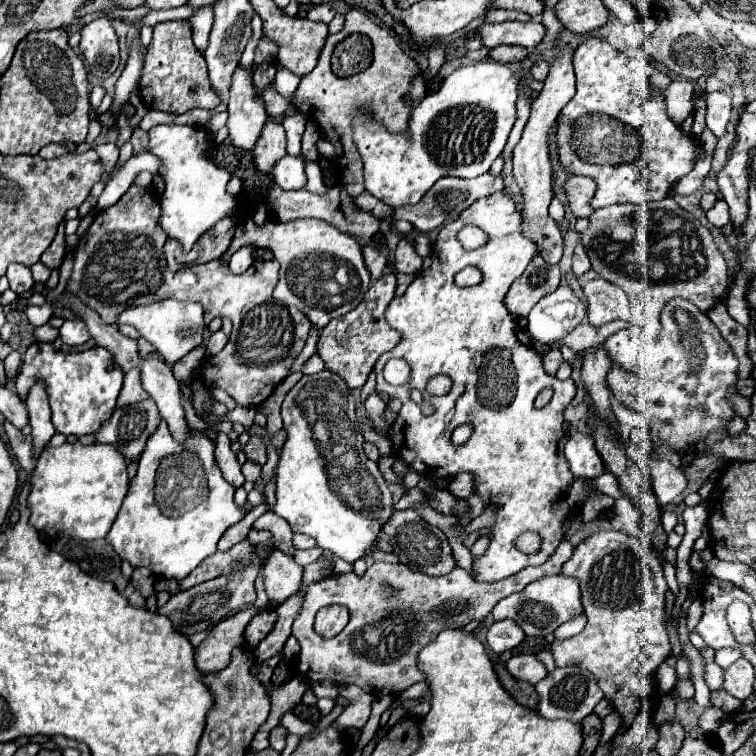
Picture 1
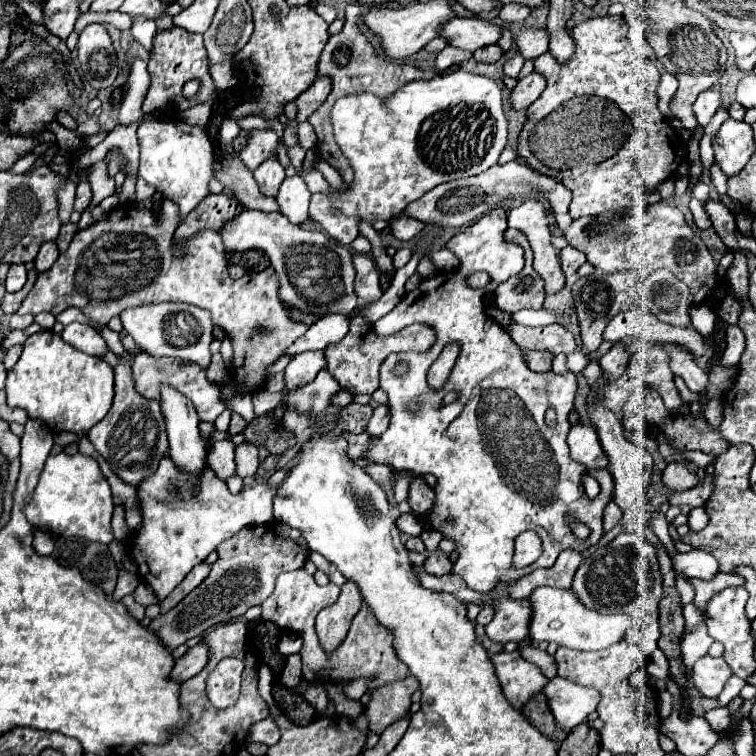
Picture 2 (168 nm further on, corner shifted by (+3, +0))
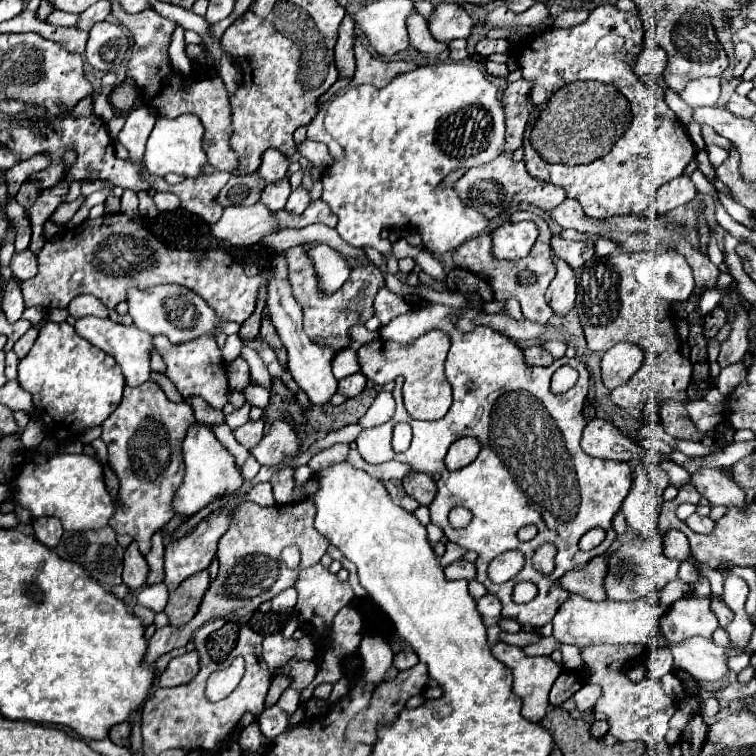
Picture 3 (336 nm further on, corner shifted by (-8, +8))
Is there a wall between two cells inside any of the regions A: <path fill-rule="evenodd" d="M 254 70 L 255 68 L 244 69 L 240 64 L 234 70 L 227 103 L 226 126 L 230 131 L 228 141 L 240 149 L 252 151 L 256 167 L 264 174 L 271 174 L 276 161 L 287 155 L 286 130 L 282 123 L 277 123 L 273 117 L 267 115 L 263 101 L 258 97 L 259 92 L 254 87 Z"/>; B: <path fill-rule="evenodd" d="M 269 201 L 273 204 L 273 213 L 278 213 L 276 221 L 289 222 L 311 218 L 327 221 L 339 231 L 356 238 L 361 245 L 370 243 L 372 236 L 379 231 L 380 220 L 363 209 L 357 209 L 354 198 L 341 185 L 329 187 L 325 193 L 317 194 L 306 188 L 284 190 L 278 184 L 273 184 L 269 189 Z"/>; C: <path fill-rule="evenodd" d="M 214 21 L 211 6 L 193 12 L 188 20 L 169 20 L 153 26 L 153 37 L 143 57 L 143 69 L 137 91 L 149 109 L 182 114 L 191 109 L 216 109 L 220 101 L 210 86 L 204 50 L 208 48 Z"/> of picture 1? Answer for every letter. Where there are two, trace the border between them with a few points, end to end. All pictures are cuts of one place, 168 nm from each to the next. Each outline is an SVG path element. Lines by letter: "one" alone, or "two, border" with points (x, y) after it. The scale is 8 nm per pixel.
A: two, border (268, 116), (264, 121), (253, 150)
B: one
C: two, border (188, 20), (193, 45), (202, 53)

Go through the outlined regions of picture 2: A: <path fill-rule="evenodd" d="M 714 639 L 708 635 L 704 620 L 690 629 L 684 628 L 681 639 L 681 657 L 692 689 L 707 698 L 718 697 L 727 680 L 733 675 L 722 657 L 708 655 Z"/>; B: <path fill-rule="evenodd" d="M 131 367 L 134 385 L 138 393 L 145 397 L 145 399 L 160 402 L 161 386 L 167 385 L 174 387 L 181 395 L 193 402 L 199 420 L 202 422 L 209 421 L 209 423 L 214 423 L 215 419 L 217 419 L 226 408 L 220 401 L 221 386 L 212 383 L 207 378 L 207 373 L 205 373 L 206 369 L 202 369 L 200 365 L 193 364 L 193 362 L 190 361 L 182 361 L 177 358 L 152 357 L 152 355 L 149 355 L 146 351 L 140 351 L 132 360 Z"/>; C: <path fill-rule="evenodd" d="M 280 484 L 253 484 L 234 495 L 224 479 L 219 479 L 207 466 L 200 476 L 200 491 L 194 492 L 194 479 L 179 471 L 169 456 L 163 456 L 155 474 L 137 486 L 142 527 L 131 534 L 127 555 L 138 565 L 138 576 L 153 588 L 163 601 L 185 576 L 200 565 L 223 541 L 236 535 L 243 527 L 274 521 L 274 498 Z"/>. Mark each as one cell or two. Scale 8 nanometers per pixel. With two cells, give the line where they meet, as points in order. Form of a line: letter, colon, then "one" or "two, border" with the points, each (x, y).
A: two, border (707, 655), (701, 656), (692, 665), (690, 677)
B: one
C: one

